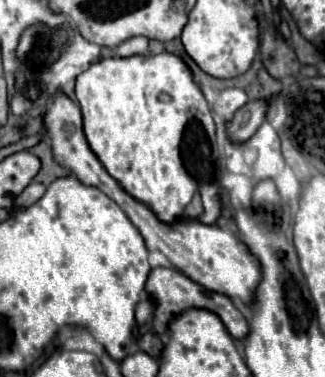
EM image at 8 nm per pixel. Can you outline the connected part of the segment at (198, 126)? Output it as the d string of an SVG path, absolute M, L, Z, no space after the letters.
M171 53L153 57L111 57L93 63L77 77L75 87L77 103L83 113L83 133L91 151L97 155L105 171L139 203L147 205L161 223L189 221L185 209L195 193L201 193L203 213L193 217L201 223L215 223L223 213L221 187L217 185L217 159L219 145L215 137L215 121L207 107L207 101L195 85L187 65Z

